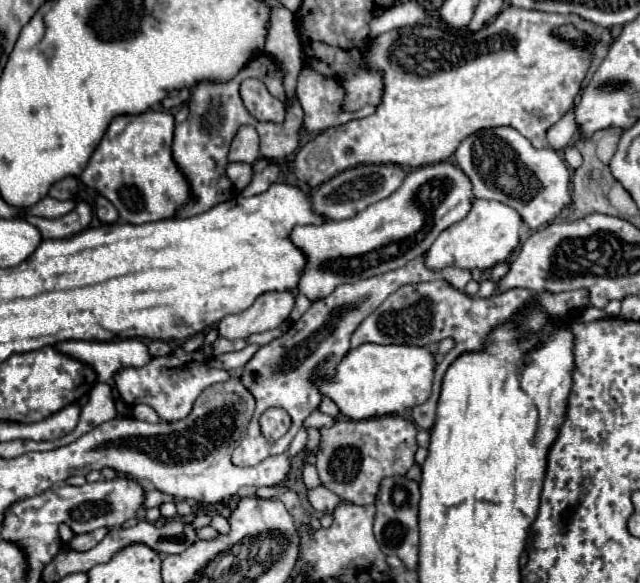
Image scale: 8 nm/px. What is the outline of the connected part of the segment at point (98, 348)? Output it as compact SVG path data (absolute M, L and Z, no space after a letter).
M119 338L109 342L66 340L56 344L56 350L92 366L96 370L98 382L108 384L112 388L114 398L118 398L114 376L122 368L140 368L152 360L148 344L138 338Z

